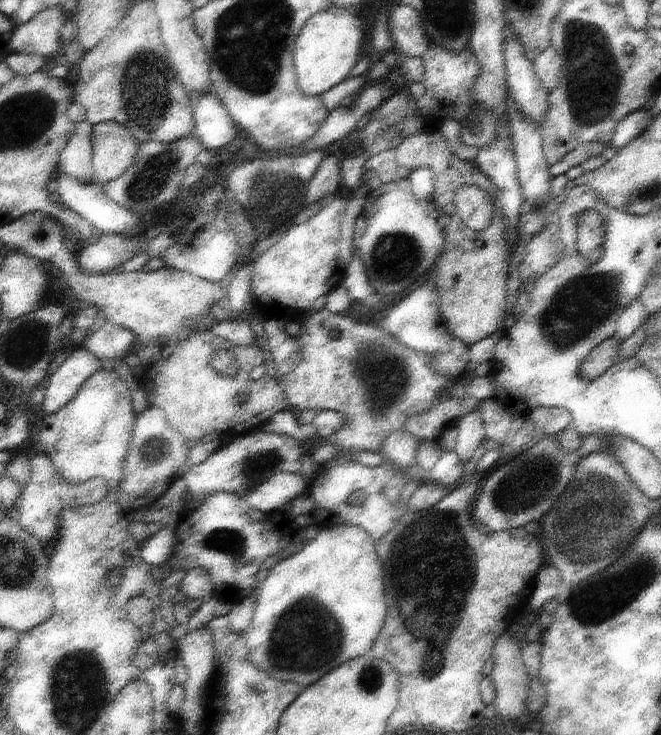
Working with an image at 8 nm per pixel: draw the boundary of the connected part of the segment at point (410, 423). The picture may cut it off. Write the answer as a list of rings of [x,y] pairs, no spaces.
[[[447,398],[439,404],[433,404],[427,412],[409,416],[403,430],[407,430],[417,440],[425,440],[425,442],[439,440],[445,426],[455,422],[457,412],[459,412],[459,400]]]

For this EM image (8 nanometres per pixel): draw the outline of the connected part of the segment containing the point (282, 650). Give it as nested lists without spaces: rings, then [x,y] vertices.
[[[325,526],[299,552],[279,560],[269,572],[263,574],[257,588],[253,620],[245,630],[247,652],[253,666],[261,672],[279,682],[297,682],[297,686],[305,690],[325,672],[371,650],[385,616],[385,576],[375,542],[357,526]]]

